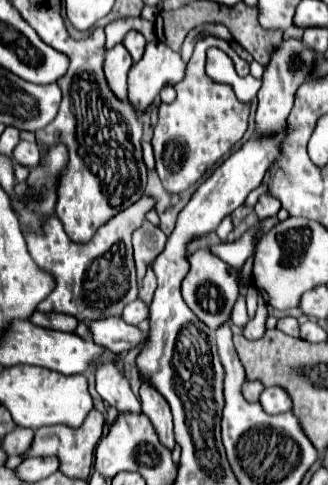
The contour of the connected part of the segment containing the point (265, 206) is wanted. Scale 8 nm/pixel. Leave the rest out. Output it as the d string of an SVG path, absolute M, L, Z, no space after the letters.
M262 194L262 196L258 198L256 206L254 206L254 210L256 210L256 214L258 214L260 220L270 218L270 216L276 216L280 208L282 208L280 200L278 200L278 198L272 198L270 194Z

